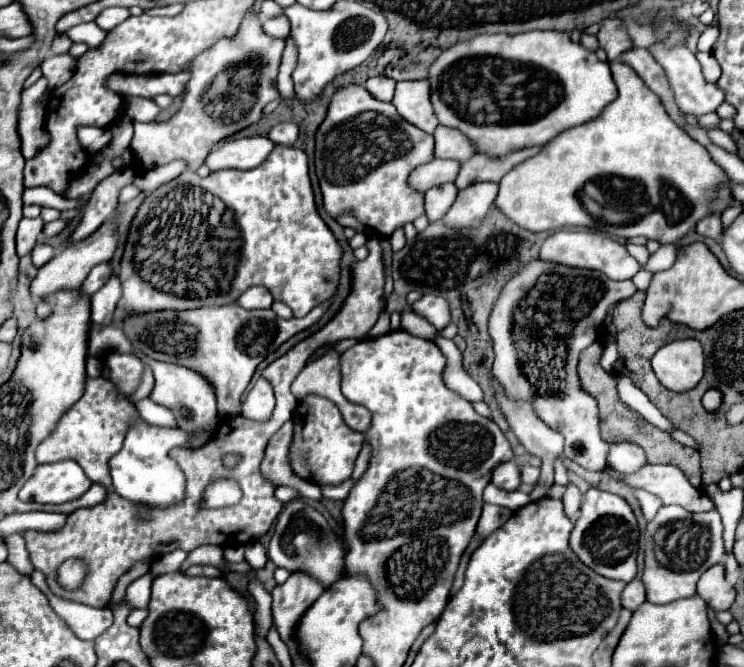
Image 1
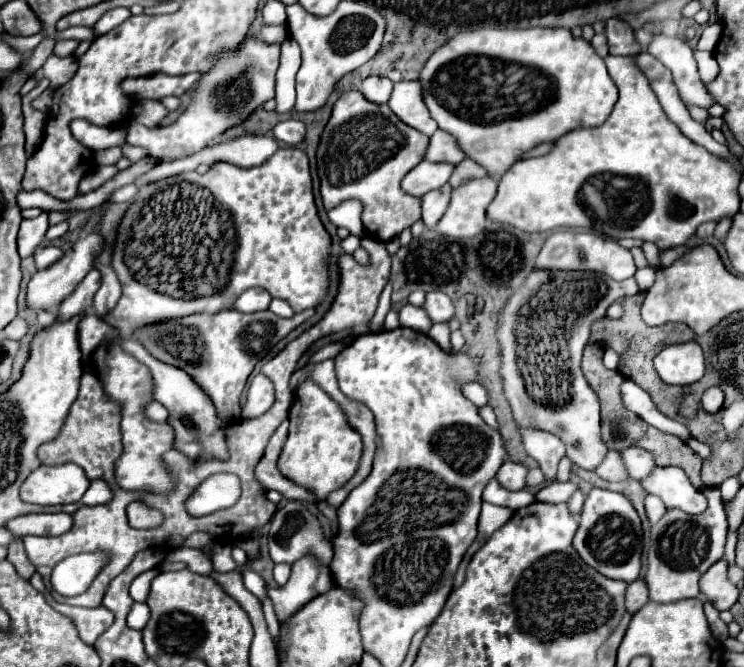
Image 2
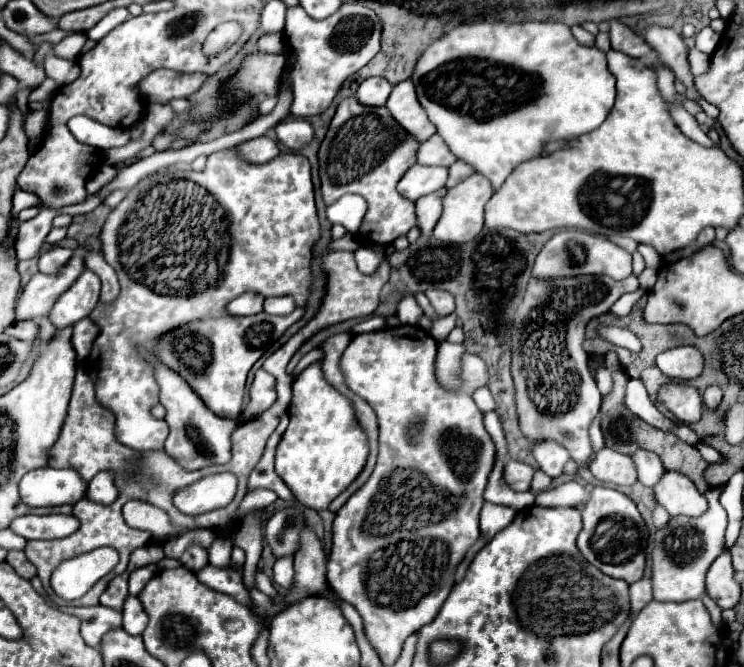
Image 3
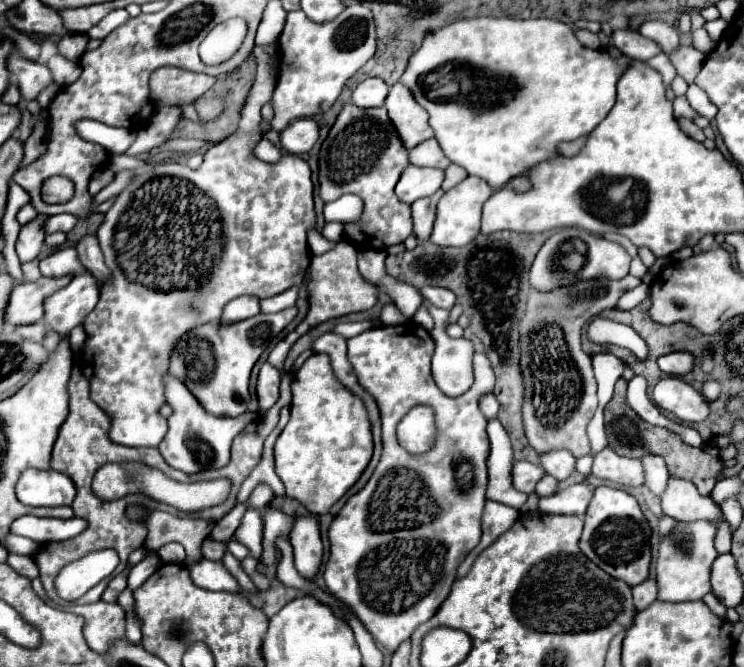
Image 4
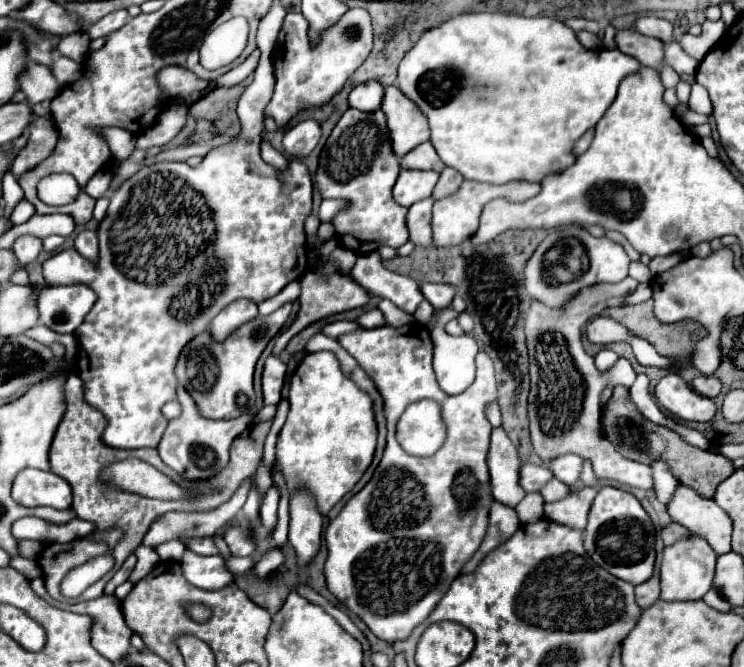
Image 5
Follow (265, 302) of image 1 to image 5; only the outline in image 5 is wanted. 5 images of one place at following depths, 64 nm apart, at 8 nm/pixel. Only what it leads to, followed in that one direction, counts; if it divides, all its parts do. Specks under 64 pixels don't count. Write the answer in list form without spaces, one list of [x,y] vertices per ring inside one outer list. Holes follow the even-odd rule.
[[[250,300],[232,302],[212,320],[208,332],[216,342],[224,342],[224,338],[230,336],[230,332],[234,332],[238,326],[254,320],[254,316],[258,316],[258,306],[254,302],[250,302]]]

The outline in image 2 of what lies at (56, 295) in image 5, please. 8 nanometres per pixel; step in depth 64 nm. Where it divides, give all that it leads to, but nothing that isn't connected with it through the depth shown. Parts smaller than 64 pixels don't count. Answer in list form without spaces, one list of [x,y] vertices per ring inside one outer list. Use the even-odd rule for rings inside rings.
[[[92,268],[84,276],[84,280],[76,286],[76,290],[60,302],[60,306],[56,310],[56,320],[58,322],[66,322],[70,318],[86,314],[92,308],[92,300],[94,300],[96,290],[100,288],[100,278],[102,276],[98,274],[98,270]]]

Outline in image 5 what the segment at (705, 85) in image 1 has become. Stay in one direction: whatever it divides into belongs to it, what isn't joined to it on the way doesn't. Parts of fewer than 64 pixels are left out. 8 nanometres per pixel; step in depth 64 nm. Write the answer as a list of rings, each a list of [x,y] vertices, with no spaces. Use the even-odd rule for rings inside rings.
[[[656,16],[638,18],[634,22],[634,30],[638,30],[640,34],[646,34],[646,36],[660,38],[666,44],[670,44],[672,38],[674,38],[674,24],[664,20],[664,18],[656,18]]]

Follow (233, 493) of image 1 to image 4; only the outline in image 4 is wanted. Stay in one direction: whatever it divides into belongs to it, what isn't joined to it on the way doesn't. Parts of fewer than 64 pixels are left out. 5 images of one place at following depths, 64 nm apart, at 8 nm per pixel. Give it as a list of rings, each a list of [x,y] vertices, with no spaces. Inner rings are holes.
[[[122,462],[122,464],[104,464],[96,472],[92,488],[98,498],[120,498],[120,496],[134,492],[134,494],[144,494],[158,502],[176,506],[178,510],[194,512],[194,510],[224,502],[230,492],[230,482],[228,480],[212,480],[212,482],[196,482],[196,484],[178,484],[178,482],[172,482],[170,478],[166,478],[160,470],[142,466],[142,462]]]

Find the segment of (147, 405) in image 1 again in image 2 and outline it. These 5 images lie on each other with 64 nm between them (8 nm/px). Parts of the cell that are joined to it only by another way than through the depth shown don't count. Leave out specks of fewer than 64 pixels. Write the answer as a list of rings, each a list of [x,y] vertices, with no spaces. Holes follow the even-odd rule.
[[[150,402],[146,406],[146,416],[156,422],[166,422],[168,420],[168,410],[160,402]]]

